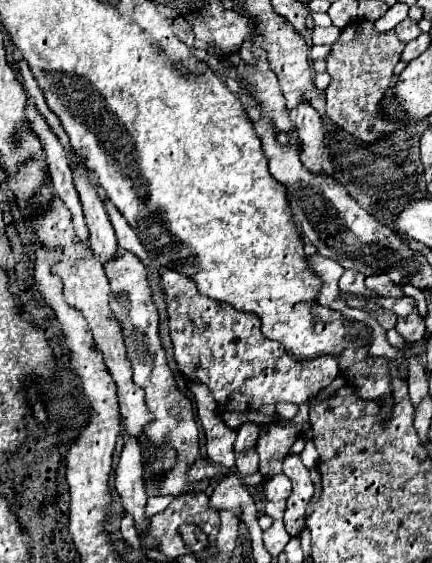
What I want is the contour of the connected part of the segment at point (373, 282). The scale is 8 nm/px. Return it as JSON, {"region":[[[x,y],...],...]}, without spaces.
{"region":[[[370,275],[370,277],[366,277],[366,287],[380,293],[382,297],[394,297],[394,299],[404,297],[402,287],[392,283],[386,275]]]}

